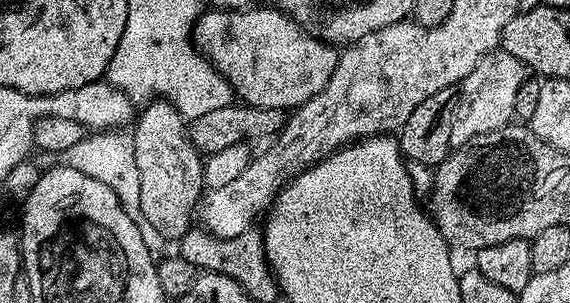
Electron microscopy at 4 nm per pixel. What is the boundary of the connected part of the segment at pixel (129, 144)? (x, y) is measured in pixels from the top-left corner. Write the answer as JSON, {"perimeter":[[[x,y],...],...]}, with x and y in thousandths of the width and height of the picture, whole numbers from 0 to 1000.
{"perimeter":[[[181,432],[151,446],[139,472],[119,492],[114,508],[116,541],[172,591],[196,624],[214,677],[214,690],[230,723],[239,729],[247,789],[254,799],[256,822],[267,842],[284,838],[293,809],[293,789],[282,776],[268,736],[249,716],[246,696],[246,581],[240,554],[239,479],[235,449],[223,432]]]}

